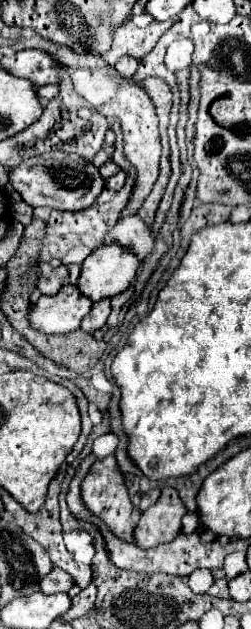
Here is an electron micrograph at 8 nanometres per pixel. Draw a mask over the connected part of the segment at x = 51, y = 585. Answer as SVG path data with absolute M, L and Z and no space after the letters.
M53 569L43 581L41 581L41 593L67 593L73 587L73 579L69 577L69 573L61 571L61 569Z

